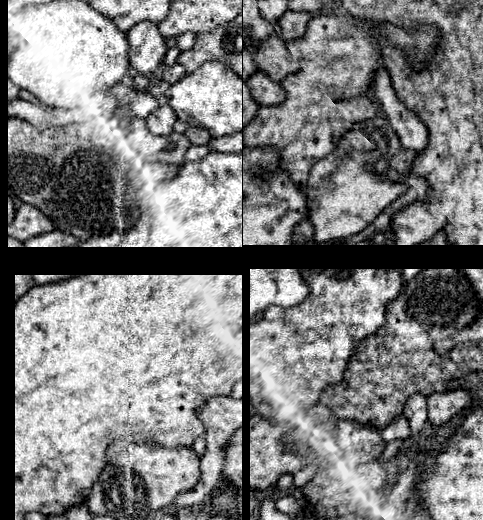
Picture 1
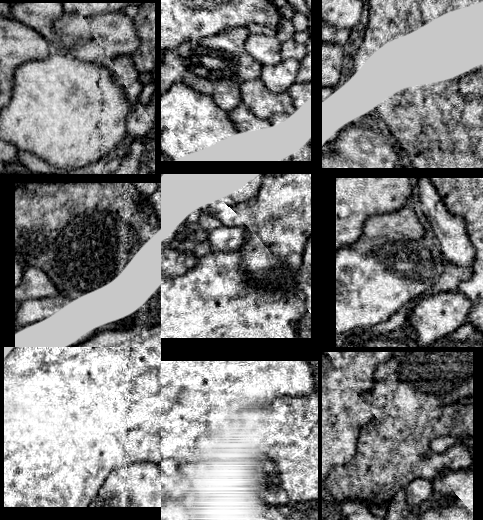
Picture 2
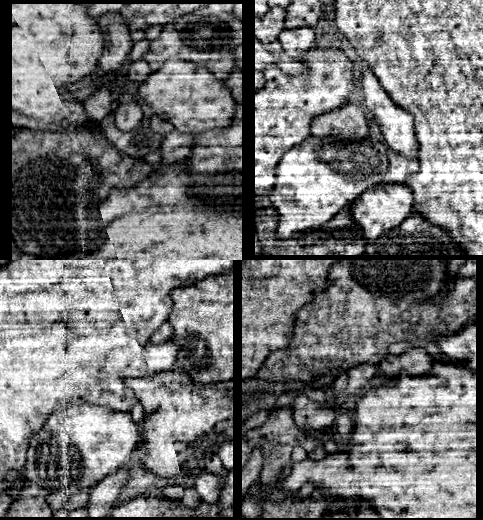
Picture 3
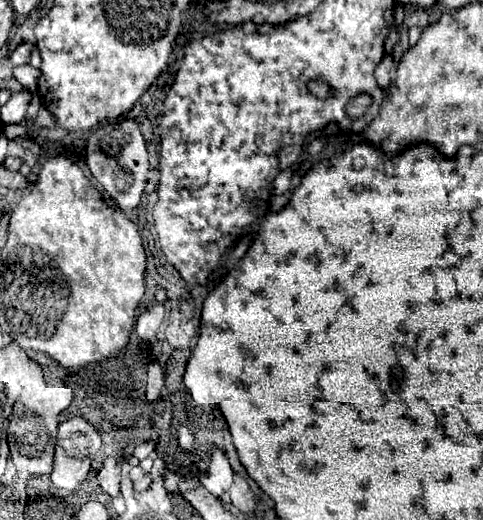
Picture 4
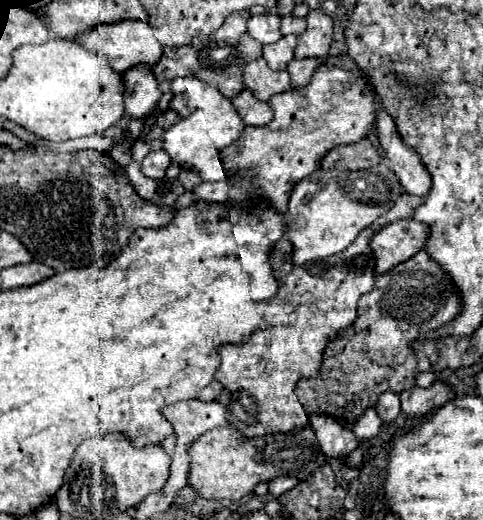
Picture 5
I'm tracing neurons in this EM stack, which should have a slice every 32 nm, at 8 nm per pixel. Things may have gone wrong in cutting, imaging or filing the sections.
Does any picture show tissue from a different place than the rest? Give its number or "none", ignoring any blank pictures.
4

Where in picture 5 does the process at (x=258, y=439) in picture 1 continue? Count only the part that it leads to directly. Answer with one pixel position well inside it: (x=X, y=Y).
(x=223, y=466)

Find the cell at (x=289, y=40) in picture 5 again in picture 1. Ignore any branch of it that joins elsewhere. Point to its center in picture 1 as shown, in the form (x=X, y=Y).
(x=275, y=5)

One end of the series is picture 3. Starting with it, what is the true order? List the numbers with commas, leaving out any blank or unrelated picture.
3, 2, 5, 1

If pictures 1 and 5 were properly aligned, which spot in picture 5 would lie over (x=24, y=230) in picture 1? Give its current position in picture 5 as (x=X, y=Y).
(x=3, y=260)

